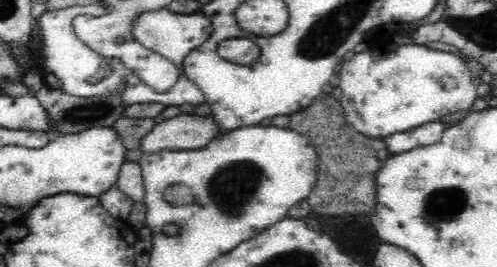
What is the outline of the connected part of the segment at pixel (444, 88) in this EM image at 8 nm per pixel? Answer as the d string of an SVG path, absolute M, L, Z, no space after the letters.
M399 45L392 53L351 53L342 62L339 73L339 87L342 89L342 103L345 120L360 133L385 139L393 133L404 133L416 126L440 121L445 115L465 114L479 105L476 86L470 76L470 68L460 56L442 50L428 49L422 45Z

